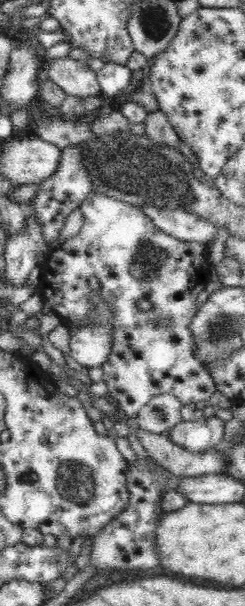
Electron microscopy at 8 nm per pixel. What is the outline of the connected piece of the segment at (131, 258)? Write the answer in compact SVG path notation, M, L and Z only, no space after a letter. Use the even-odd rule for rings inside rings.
M100 191L89 193L80 205L80 208L83 212L85 222L79 235L67 240L60 248L57 248L47 255L47 260L42 267L42 276L45 276L47 281L45 281L44 287L38 288L38 291L42 294L43 301L51 306L52 312L60 316L61 323L65 326L69 327L69 325L73 325L73 323L81 325L81 323L83 323L83 321L85 321L85 319L90 315L90 312L94 307L90 301L91 295L94 293L94 291L92 291L92 285L94 283L98 284L101 296L111 304L113 314L115 314L115 343L113 343L113 349L109 354L108 360L102 365L102 379L107 384L109 397L113 397L113 399L119 403L121 412L125 412L125 417L129 419L137 419L139 413L141 413L141 409L145 409L145 405L153 399L152 397L161 394L171 394L177 397L184 407L185 405L206 403L218 389L215 385L214 379L211 377L211 374L209 374L209 372L201 366L201 362L195 358L195 352L193 352L193 350L195 350L195 345L189 326L193 317L198 313L197 298L206 288L210 275L214 270L212 262L209 260L209 252L206 244L199 243L198 241L181 241L180 239L165 233L162 229L159 229L159 227L153 223L153 220L149 219L147 214L143 213L141 206L134 206L133 204L119 201L118 199L115 199L110 195L105 195ZM141 298L149 299L149 301L153 303L153 311L147 313L141 313L141 311L138 311L136 303L137 299Z

